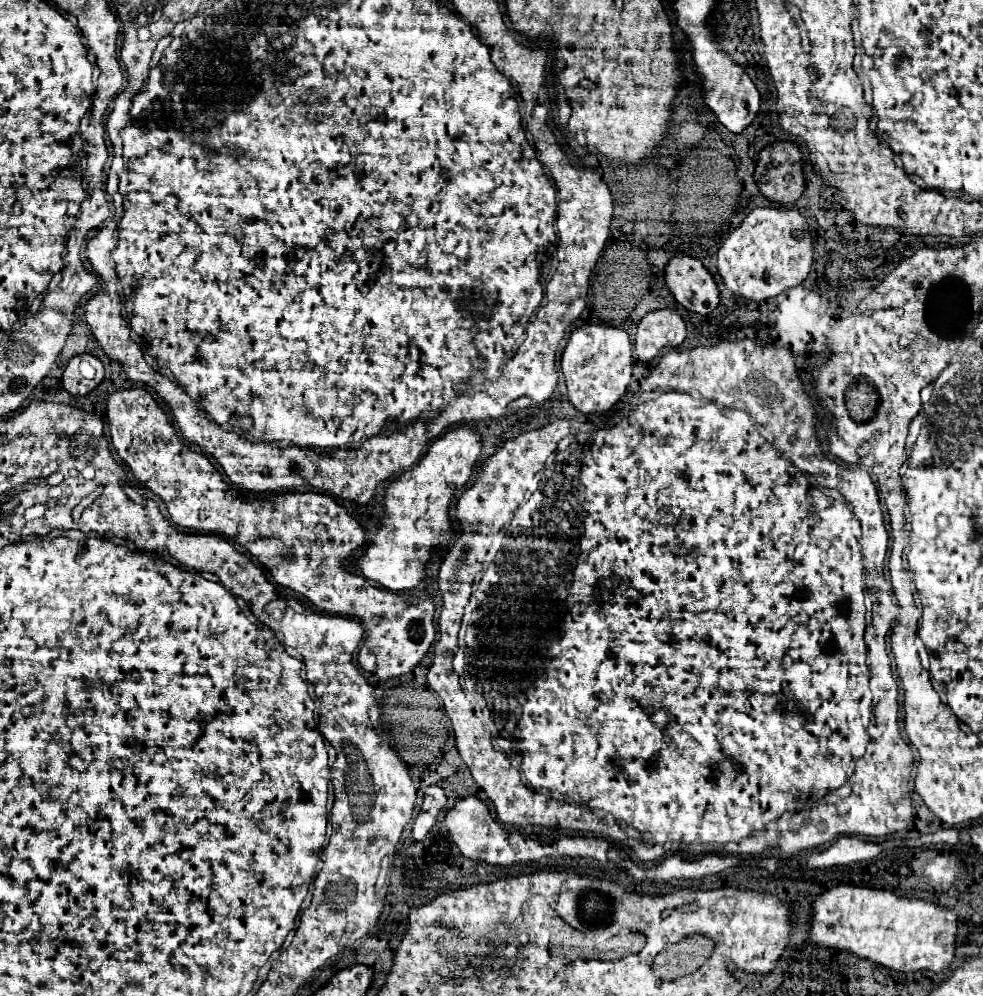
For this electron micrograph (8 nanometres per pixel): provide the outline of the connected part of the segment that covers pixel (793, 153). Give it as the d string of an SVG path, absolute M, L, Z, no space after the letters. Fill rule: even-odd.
M785 140L763 148L755 168L755 182L769 200L793 204L805 190L803 156L799 146Z

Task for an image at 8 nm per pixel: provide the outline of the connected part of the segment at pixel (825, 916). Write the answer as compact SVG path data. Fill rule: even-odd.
M835 886L813 904L809 940L827 948L853 952L901 972L943 972L955 956L957 922L959 916L955 910L941 908L929 900L899 898L887 890Z

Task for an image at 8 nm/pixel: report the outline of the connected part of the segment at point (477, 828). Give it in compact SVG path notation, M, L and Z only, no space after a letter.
M469 796L469 798L455 802L455 806L451 810L447 810L447 814L445 814L445 824L449 828L453 842L457 844L461 854L467 858L483 860L483 862L495 864L495 866L511 866L515 862L527 862L527 860L543 858L543 856L539 856L539 850L533 848L535 840L525 840L523 836L515 836L515 834L509 834L507 830L503 830L491 818L489 808L475 796Z

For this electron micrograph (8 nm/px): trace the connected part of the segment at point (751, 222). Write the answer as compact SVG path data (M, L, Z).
M755 208L719 248L717 268L729 290L761 302L799 286L813 266L813 234L797 210Z

